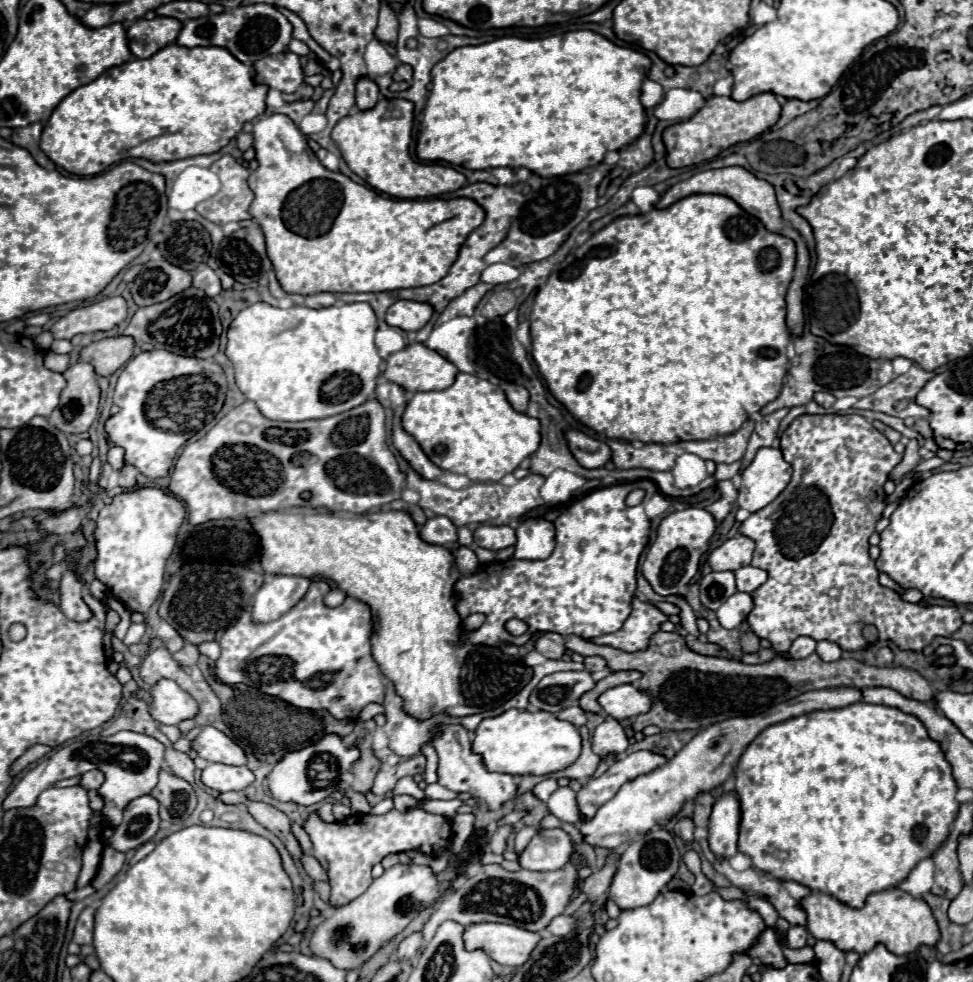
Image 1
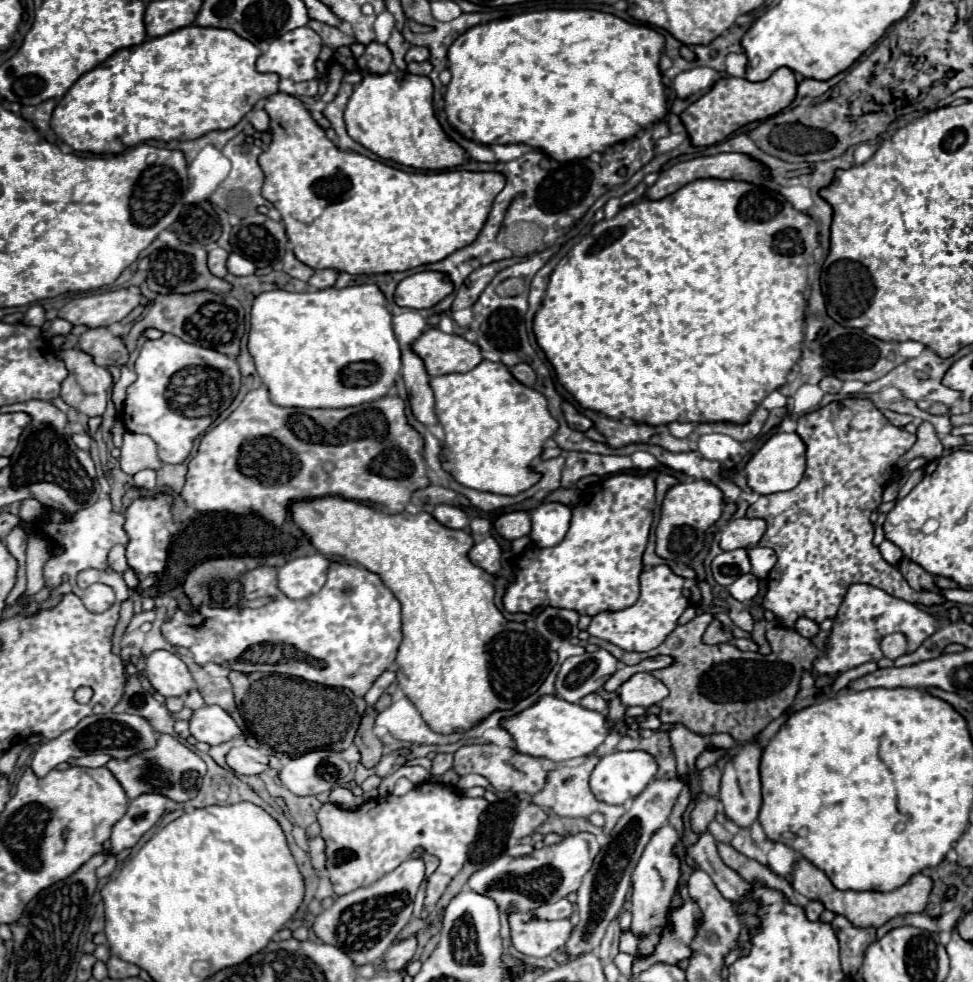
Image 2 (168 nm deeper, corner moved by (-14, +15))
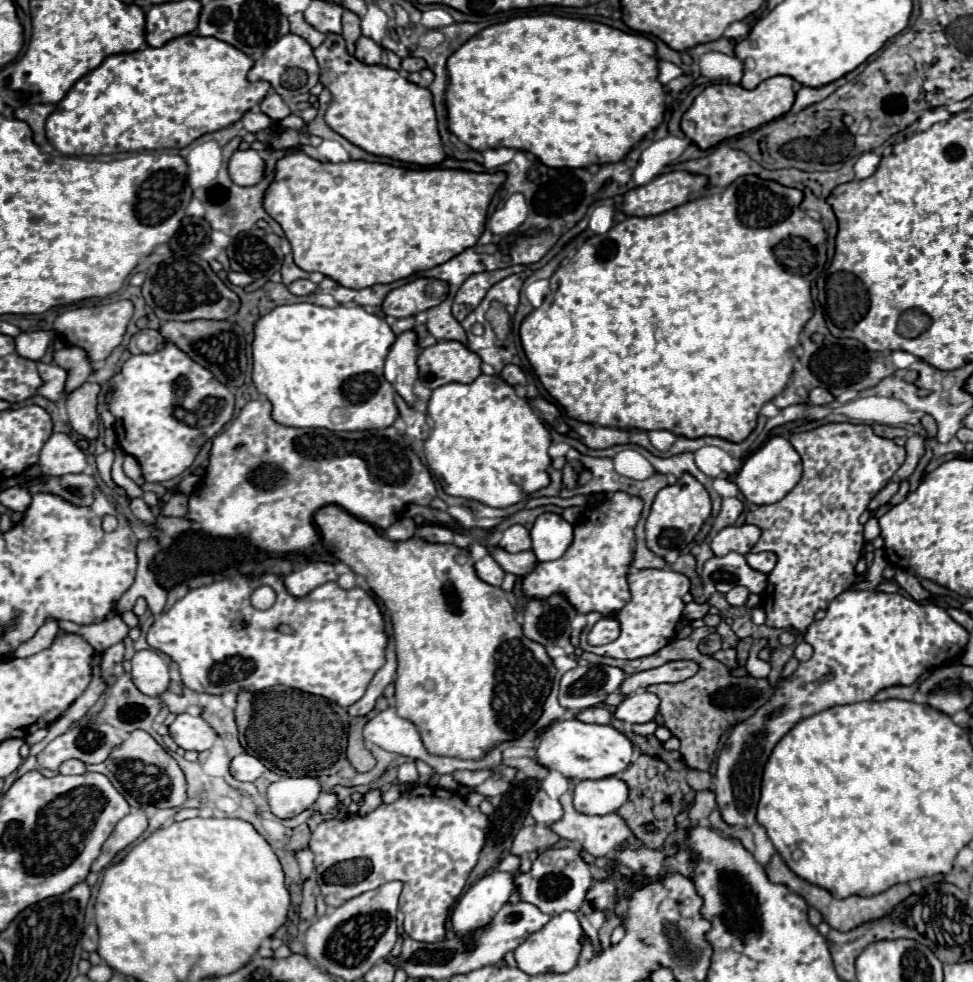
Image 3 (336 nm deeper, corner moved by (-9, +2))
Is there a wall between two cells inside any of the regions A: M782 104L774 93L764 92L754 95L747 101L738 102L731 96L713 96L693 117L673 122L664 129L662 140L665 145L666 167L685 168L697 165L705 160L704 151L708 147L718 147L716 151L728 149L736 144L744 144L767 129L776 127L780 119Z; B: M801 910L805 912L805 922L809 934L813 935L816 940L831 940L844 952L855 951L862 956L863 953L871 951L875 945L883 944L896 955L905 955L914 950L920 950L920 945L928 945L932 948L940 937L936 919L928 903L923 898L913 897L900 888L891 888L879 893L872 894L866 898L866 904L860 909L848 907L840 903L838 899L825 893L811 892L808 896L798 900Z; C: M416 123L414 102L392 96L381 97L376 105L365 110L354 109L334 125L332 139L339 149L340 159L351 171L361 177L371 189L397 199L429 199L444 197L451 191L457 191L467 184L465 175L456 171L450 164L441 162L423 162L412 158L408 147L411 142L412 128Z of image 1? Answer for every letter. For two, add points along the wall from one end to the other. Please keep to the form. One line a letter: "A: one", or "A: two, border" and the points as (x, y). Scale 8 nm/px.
A: one
B: one
C: one

